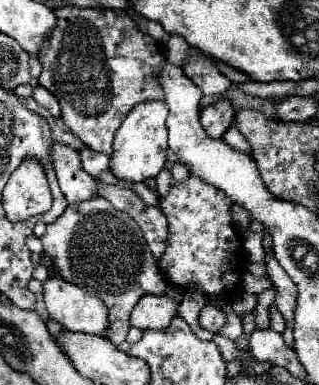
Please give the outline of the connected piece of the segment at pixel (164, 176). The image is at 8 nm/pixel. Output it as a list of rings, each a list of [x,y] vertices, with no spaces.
[[[164,168],[156,177],[157,192],[160,198],[167,196],[171,188],[172,173],[167,168]]]

